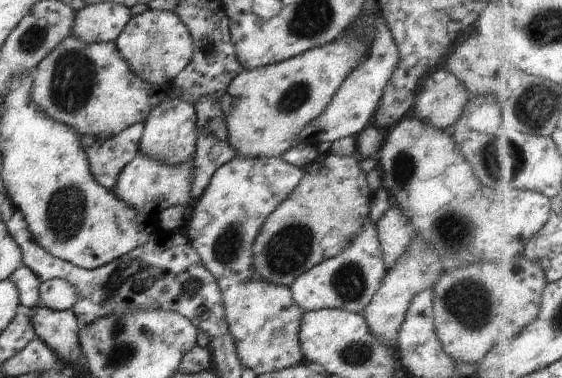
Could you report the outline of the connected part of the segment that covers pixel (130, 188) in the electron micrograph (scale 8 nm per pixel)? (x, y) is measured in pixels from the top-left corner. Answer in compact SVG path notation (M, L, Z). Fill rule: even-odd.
M139 152L119 173L111 192L132 209L155 217L161 211L172 206L188 204L189 190L191 189L189 182L192 168L194 168L192 162L194 162L194 158L190 158L188 162L182 162L182 164L164 164L160 160L154 160L154 158Z

